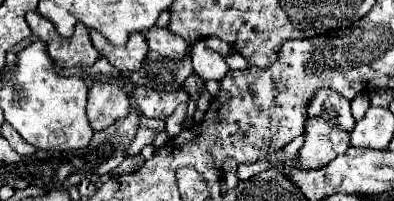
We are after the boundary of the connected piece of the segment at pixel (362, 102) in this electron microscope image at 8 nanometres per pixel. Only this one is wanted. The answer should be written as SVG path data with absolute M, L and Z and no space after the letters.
M362 92L360 96L356 96L356 98L352 100L352 114L354 114L354 118L360 120L360 118L366 114L368 106L370 106L370 98L368 98L368 94Z

